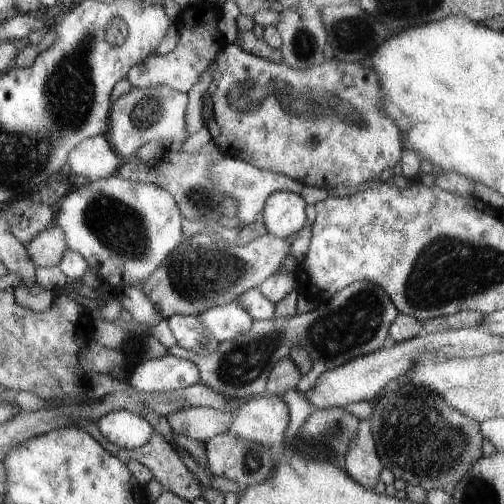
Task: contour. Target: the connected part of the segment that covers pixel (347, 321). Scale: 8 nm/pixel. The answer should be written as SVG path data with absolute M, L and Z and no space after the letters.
M364 279L349 284L329 301L318 304L307 313L255 320L247 333L221 342L212 354L202 356L178 344L167 349L166 354L176 354L177 357L191 360L199 368L200 384L232 400L262 394L266 390L272 367L281 358L288 357L293 346L298 345L312 359L312 368L300 378L296 386L297 390L305 394L314 388L321 374L382 348L390 325L398 315L398 309L386 291L379 284Z

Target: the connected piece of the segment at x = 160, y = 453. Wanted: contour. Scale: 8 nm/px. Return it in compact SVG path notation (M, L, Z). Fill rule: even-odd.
M158 432L150 435L145 445L134 450L122 448L122 452L112 454L123 461L141 462L164 487L164 491L170 491L189 503L201 496L194 474L188 472L176 449Z

